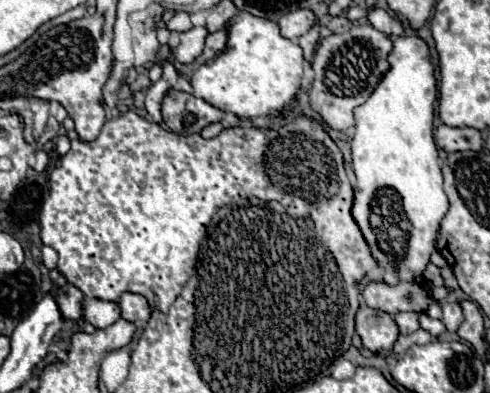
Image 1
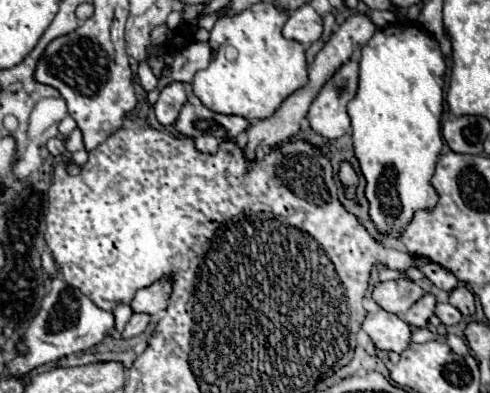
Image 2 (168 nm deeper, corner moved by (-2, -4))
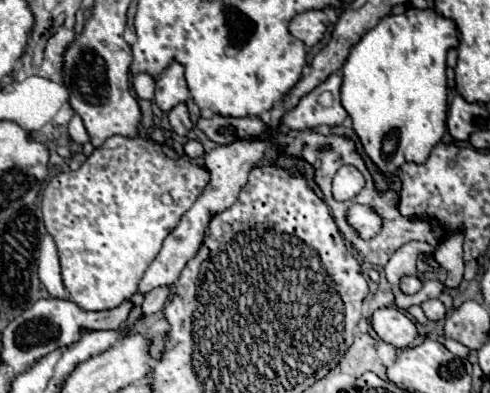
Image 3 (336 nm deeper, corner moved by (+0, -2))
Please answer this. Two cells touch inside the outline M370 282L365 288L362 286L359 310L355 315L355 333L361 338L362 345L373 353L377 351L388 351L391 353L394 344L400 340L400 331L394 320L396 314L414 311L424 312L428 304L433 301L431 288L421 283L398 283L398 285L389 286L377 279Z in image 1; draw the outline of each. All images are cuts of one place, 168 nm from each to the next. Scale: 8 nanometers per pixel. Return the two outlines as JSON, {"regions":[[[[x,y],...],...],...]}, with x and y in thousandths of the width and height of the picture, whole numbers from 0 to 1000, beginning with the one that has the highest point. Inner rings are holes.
{"regions":[[[[769,710],[745,733],[739,728],[735,758],[741,774],[765,789],[780,789],[800,807],[808,799],[845,791],[865,794],[884,766],[880,733],[859,720],[812,720],[794,728]]],[[[741,771],[724,802],[724,847],[737,860],[739,878],[761,898],[776,891],[798,898],[818,860],[804,807]]]]}

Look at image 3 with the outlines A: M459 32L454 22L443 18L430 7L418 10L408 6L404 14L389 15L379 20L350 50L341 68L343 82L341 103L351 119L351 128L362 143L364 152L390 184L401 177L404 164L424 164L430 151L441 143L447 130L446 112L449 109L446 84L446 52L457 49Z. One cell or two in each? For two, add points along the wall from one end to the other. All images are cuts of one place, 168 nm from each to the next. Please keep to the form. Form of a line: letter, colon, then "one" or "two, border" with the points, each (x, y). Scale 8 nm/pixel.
A: one

